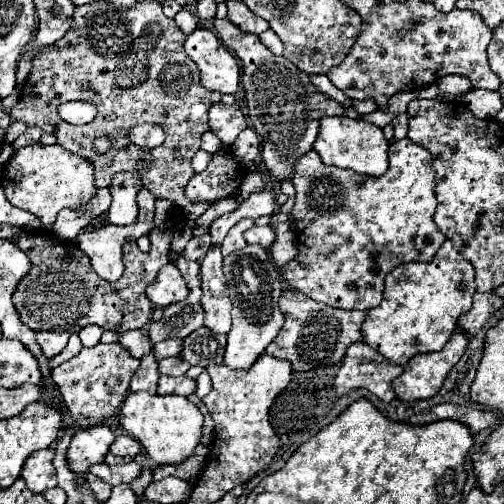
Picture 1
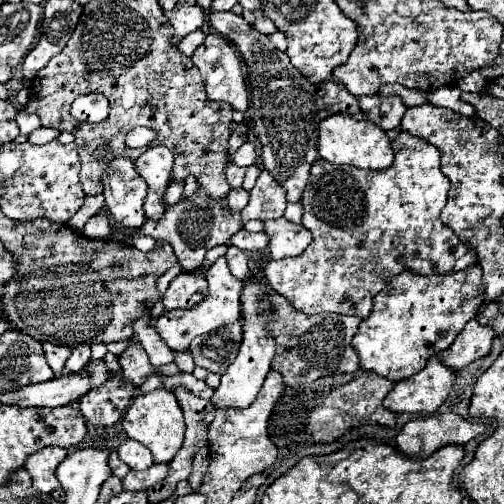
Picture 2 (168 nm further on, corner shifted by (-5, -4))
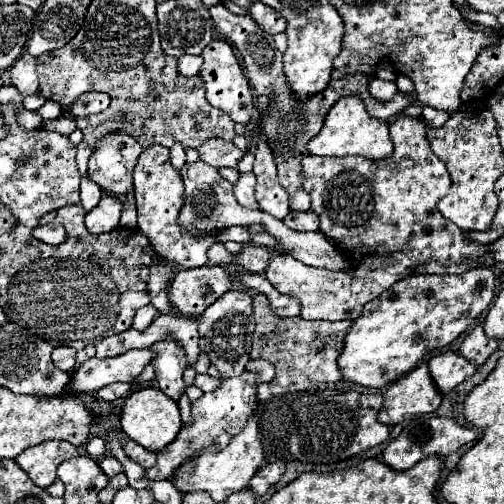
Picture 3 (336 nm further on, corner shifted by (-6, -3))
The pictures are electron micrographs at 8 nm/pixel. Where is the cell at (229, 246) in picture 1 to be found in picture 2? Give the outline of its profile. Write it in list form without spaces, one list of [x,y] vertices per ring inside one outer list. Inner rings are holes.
[[[230,246],[228,248],[228,254],[226,254],[226,260],[228,260],[228,266],[230,266],[230,272],[238,278],[238,280],[248,280],[252,278],[252,272],[248,270],[248,256],[244,250],[236,248],[236,246]]]

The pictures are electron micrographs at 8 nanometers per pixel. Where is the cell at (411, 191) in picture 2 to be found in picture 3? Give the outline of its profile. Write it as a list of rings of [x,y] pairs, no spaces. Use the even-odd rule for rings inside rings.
[[[397,117],[393,121],[391,139],[393,139],[393,155],[383,161],[369,161],[361,157],[317,157],[307,155],[303,159],[303,189],[311,195],[311,211],[319,217],[319,231],[335,243],[335,247],[347,257],[349,269],[329,271],[319,267],[309,267],[297,261],[291,255],[275,255],[263,275],[271,281],[271,285],[283,293],[299,299],[301,317],[303,319],[357,319],[363,311],[363,305],[375,297],[379,297],[385,289],[389,289],[395,281],[415,275],[419,267],[429,261],[437,261],[441,265],[449,263],[475,263],[479,261],[485,267],[491,267],[493,255],[489,245],[481,245],[463,229],[455,227],[455,223],[443,219],[439,215],[437,203],[451,189],[451,177],[445,163],[431,151],[429,141],[425,137],[425,127],[415,117]]]

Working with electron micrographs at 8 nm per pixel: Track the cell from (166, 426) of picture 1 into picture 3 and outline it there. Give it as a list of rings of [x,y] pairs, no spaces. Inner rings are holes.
[[[147,387],[147,389],[139,389],[139,391],[131,393],[125,399],[125,405],[123,405],[123,411],[121,411],[121,427],[135,443],[141,443],[145,449],[159,453],[169,443],[175,441],[183,423],[181,423],[177,403],[171,397],[163,395],[163,391]]]

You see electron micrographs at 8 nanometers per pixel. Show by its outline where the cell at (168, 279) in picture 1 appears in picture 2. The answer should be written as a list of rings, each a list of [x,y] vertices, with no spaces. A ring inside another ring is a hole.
[[[182,272],[170,282],[162,302],[164,302],[166,310],[174,310],[174,308],[188,310],[188,308],[194,308],[196,304],[200,304],[206,298],[206,292],[208,292],[208,284],[206,284],[204,276],[192,274],[192,272]]]

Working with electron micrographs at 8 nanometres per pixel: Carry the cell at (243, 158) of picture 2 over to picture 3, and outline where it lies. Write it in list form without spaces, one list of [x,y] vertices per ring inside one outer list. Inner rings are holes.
[[[209,139],[197,151],[207,165],[217,167],[217,169],[237,167],[237,163],[245,157],[245,151],[237,149],[231,141],[223,141],[223,139]]]

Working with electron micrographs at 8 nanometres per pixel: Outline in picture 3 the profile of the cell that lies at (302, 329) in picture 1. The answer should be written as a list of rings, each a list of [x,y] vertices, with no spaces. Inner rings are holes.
[[[265,295],[253,297],[255,333],[251,359],[267,359],[275,367],[275,379],[257,387],[257,401],[263,403],[273,395],[285,395],[295,391],[311,391],[321,383],[335,383],[341,379],[337,357],[343,351],[345,335],[351,329],[351,321],[307,321],[301,317],[279,317],[273,313]]]

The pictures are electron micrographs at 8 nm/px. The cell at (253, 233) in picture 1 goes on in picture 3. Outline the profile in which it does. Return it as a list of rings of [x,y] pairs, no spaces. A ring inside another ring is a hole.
[[[155,145],[145,149],[139,155],[139,161],[135,165],[135,201],[137,201],[137,215],[139,215],[139,229],[145,237],[149,237],[155,253],[161,257],[175,261],[183,267],[201,267],[207,263],[207,249],[215,241],[237,241],[237,243],[251,243],[249,231],[245,227],[229,227],[223,233],[217,233],[217,237],[197,239],[189,231],[177,227],[177,215],[183,205],[183,181],[181,175],[171,167],[169,161],[169,149]]]

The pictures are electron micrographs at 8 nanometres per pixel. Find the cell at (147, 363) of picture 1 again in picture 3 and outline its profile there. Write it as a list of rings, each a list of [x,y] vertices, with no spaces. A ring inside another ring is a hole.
[[[145,305],[145,307],[141,307],[141,309],[135,313],[133,327],[135,327],[137,331],[143,331],[143,329],[147,329],[147,327],[151,325],[151,321],[155,319],[155,315],[157,315],[157,309],[155,309],[153,305]]]

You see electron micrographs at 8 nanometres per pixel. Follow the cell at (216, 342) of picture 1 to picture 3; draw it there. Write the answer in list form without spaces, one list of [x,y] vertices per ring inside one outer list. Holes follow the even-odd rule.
[[[237,289],[227,291],[211,307],[203,311],[201,319],[203,319],[203,323],[199,325],[201,351],[209,357],[211,365],[221,373],[223,379],[239,375],[249,361],[251,335],[255,331],[253,299],[245,291],[237,291]]]

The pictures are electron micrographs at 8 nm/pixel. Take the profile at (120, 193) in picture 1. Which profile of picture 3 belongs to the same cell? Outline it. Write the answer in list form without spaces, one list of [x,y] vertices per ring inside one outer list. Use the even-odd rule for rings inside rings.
[[[109,135],[107,139],[99,139],[95,153],[89,157],[89,177],[109,195],[123,199],[133,189],[133,167],[143,153],[143,147],[129,135]]]

